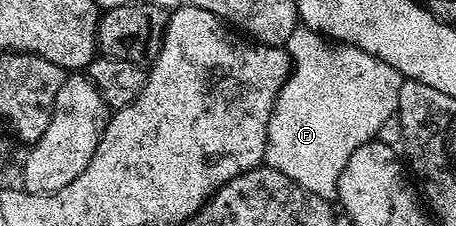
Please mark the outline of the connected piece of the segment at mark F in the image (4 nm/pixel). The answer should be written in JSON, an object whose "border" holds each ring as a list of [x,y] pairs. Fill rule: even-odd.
{"border":[[[304,25],[293,30],[284,48],[289,53],[291,70],[269,118],[264,162],[283,173],[283,177],[291,177],[295,185],[303,185],[303,189],[333,201],[337,198],[339,173],[343,173],[343,165],[351,161],[351,153],[355,153],[359,145],[374,142],[379,125],[397,113],[403,77],[391,69],[387,61],[379,61],[379,57],[371,57],[371,53],[363,53],[363,49],[347,43],[330,41]]]}

